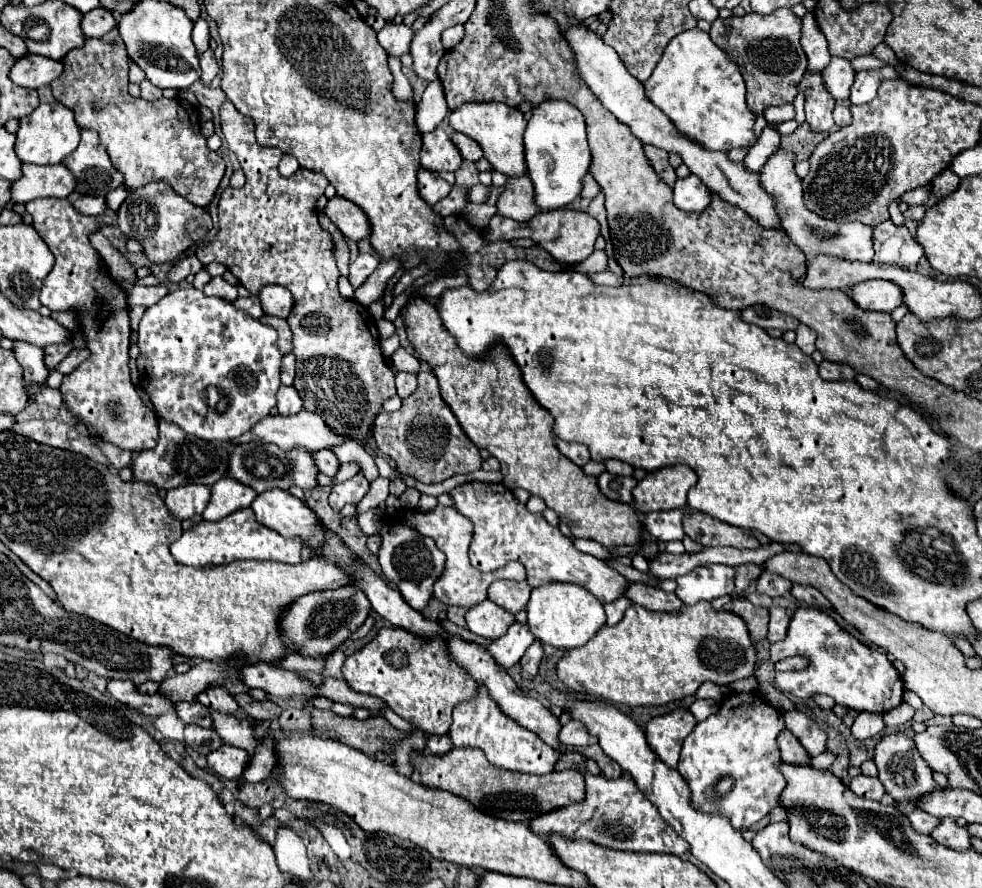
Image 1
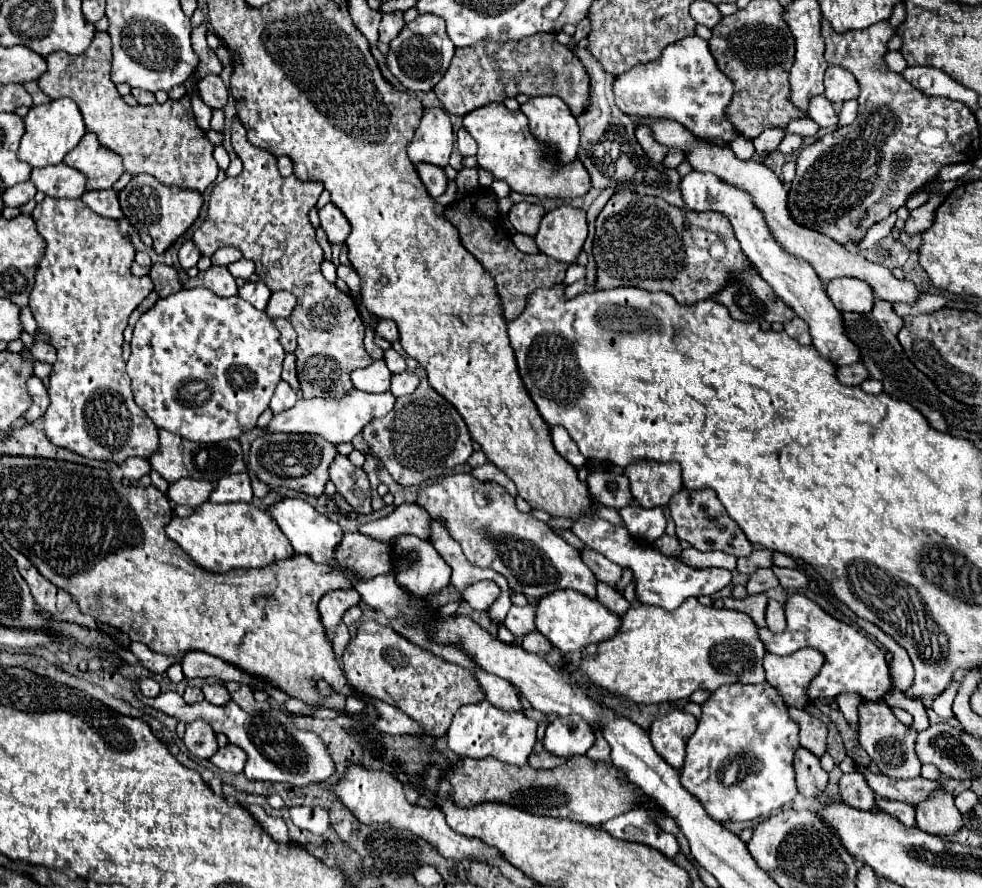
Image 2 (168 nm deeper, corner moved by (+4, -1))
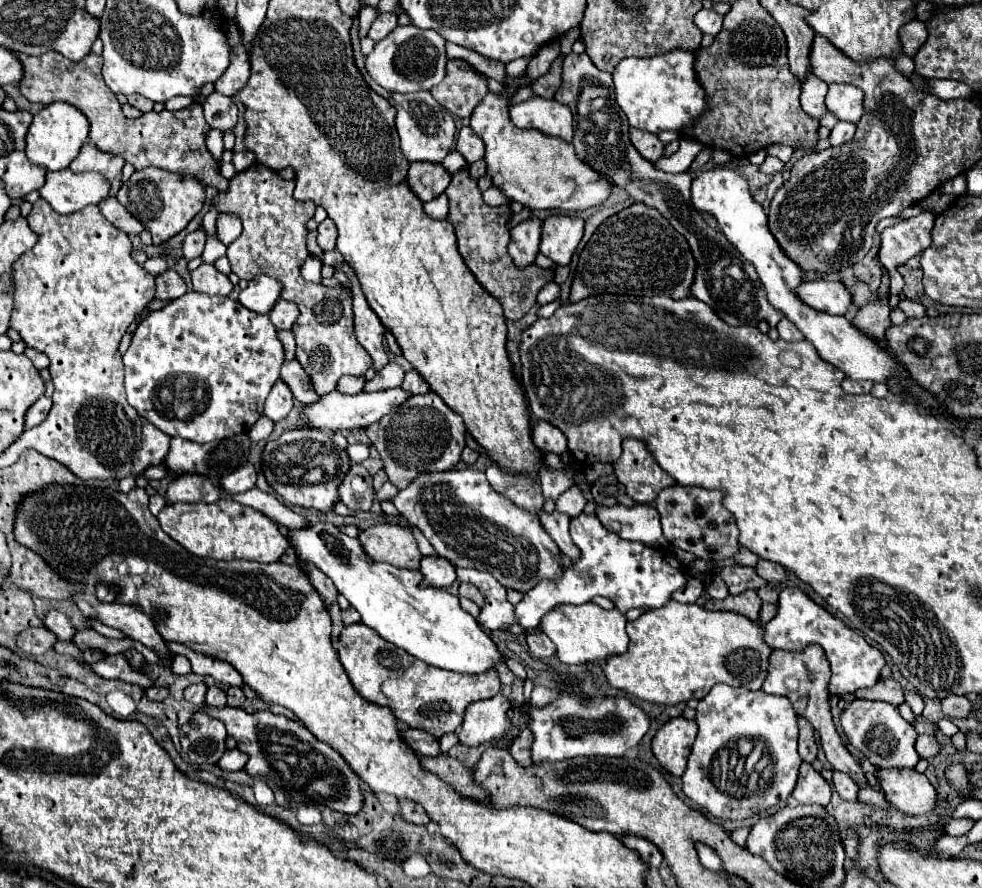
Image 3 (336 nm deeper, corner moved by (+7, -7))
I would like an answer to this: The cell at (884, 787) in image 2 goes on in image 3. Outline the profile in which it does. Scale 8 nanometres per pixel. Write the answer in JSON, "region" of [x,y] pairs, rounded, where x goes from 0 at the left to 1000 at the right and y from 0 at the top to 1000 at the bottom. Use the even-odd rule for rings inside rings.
{"region":[[[831,726],[827,729],[819,729],[819,733],[788,733],[786,742],[784,742],[784,756],[782,762],[778,767],[778,778],[784,783],[798,783],[807,789],[811,805],[823,810],[827,814],[827,819],[833,823],[835,828],[835,839],[841,848],[841,855],[845,857],[849,868],[857,868],[862,873],[866,873],[876,886],[884,884],[878,864],[874,861],[874,857],[866,850],[866,846],[859,841],[849,814],[847,814],[847,805],[845,805],[845,783],[843,783],[843,765],[845,765],[845,749],[839,744],[839,733]]]}

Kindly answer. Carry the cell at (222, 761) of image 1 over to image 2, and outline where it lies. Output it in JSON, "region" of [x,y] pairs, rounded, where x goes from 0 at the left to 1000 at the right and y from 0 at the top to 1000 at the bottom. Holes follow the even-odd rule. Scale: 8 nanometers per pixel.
{"region":[[[229,839],[225,841],[215,855],[213,855],[219,864],[223,864],[225,868],[231,868],[231,870],[243,870],[247,868],[247,861],[252,859],[252,850],[247,848],[247,843],[239,841],[239,839]]]}

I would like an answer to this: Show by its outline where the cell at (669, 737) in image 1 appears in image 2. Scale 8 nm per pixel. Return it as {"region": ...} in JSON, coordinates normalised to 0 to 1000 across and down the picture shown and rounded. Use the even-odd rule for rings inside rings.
{"region":[[[683,801],[665,812],[661,821],[667,846],[689,868],[696,864],[698,837],[710,821],[710,810],[698,801]]]}

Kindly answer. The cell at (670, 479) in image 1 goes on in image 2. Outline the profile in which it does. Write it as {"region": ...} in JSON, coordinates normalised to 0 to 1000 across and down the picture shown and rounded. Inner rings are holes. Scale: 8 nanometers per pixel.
{"region":[[[651,519],[636,528],[643,542],[643,555],[653,571],[677,571],[681,562],[691,555],[693,526],[689,521]]]}

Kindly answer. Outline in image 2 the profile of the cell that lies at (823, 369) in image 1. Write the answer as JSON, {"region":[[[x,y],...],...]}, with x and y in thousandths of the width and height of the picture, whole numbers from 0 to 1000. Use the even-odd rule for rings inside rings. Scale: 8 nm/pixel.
{"region":[[[871,409],[871,411],[852,413],[852,427],[858,434],[875,434],[875,431],[879,431],[885,425],[883,425],[883,416],[877,409]]]}

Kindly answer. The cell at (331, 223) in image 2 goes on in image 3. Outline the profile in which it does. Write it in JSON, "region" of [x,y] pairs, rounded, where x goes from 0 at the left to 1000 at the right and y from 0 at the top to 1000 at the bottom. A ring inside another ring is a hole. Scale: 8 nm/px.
{"region":[[[332,247],[324,253],[324,276],[328,283],[338,283],[342,278],[342,269],[344,269],[344,260],[342,253],[338,251],[338,247]]]}

